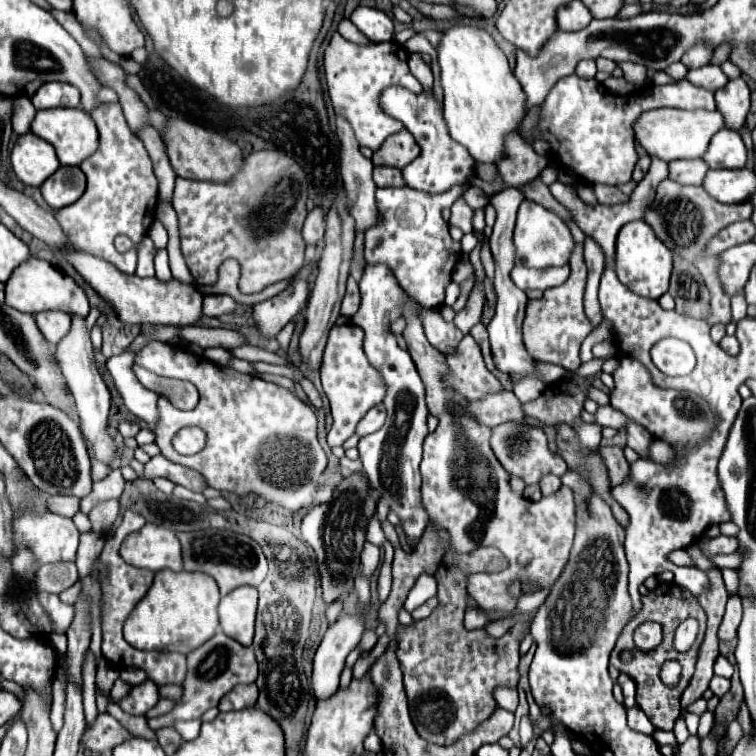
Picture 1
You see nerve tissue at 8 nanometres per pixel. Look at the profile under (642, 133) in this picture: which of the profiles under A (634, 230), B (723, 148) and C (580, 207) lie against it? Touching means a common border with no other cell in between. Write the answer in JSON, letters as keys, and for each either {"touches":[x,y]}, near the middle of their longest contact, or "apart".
{"A":"apart","B":{"touches":[711,140]},"C":{"touches":[659,158]}}

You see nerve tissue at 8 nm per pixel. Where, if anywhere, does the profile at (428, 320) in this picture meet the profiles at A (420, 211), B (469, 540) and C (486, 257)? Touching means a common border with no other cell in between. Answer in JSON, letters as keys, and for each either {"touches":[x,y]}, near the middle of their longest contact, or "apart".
{"A":{"touches":[429,307]},"B":{"touches":[425,333]},"C":"apart"}

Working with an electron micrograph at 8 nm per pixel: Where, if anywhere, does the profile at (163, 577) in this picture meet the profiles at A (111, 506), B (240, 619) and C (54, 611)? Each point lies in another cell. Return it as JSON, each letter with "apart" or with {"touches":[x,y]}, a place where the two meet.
{"A":"apart","B":{"touches":[218,614]},"C":"apart"}

